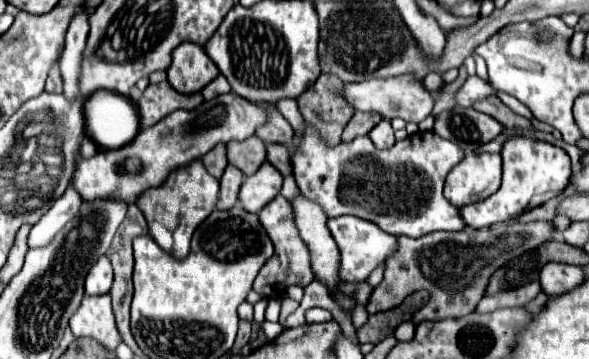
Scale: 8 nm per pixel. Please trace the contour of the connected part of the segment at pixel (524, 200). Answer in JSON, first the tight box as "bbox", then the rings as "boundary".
{"bbox":[460,136,572,228],"boundary":[[[510,136],[504,142],[500,154],[502,154],[502,162],[504,162],[500,190],[480,202],[460,208],[460,214],[466,222],[466,226],[470,226],[470,228],[484,228],[484,226],[492,226],[494,222],[518,218],[524,210],[532,210],[532,208],[540,206],[542,202],[554,198],[568,186],[568,180],[572,174],[570,156],[562,148],[558,148],[550,142],[526,138],[526,136]]]}

